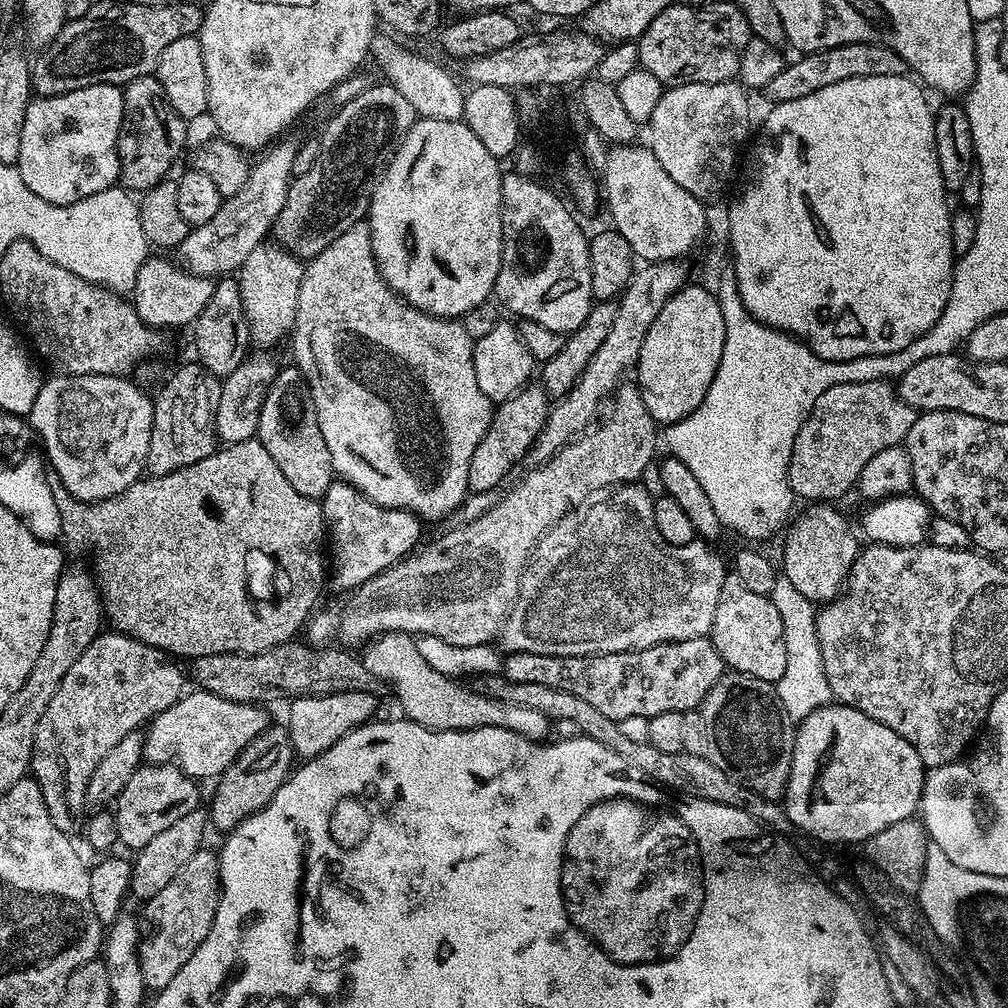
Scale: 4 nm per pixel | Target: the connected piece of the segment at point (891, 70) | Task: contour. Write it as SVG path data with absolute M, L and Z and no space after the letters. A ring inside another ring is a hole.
M854 42L846 46L834 46L817 52L805 52L795 57L797 60L785 63L782 74L776 75L768 84L766 95L772 102L794 102L794 98L806 98L814 90L822 90L822 86L834 86L834 82L842 82L846 78L870 78L871 76L905 75L904 60L894 50L881 44Z

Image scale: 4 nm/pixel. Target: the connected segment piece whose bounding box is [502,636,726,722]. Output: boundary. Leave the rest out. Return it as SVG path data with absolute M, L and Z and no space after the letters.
M708 636L686 638L633 652L601 656L551 656L510 652L503 657L502 673L510 682L534 682L570 691L612 720L657 716L699 709L711 688L725 674L724 659Z

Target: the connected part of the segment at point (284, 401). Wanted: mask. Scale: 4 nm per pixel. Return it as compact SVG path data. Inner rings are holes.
M281 367L267 385L256 436L262 446L270 450L270 458L278 462L278 470L286 474L286 482L290 482L290 486L294 486L298 494L322 498L328 487L334 483L330 450L326 450L326 438L322 438L322 430L318 430L314 398L299 368Z

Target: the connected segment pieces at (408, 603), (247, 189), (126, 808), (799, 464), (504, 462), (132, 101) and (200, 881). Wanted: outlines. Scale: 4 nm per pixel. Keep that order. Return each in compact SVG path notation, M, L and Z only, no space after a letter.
M632 382L621 383L611 404L612 417L597 432L589 431L581 435L555 452L545 464L535 465L531 469L532 473L517 488L510 489L505 496L501 495L496 505L482 514L482 518L474 518L474 522L453 527L453 532L438 537L424 549L421 547L413 551L355 589L347 597L349 600L344 613L338 616L339 643L344 646L363 646L383 632L407 632L417 637L434 635L455 646L491 645L499 637L500 627L504 625L509 610L518 598L524 567L528 565L528 557L532 555L541 536L566 513L581 507L591 492L639 481L643 472L653 463L656 444L658 448L658 425L652 419L650 410L646 410L640 389Z
M288 140L285 144L279 144L269 147L261 155L265 156L249 167L246 186L242 186L238 194L227 197L210 222L195 225L189 231L178 249L179 263L186 271L195 276L227 277L239 270L246 258L250 258L250 250L254 250L254 246L269 239L275 229L278 214L282 214L282 206L286 206L288 185L294 179L294 158L300 149L297 141Z
M145 763L137 768L134 774L130 774L130 782L122 786L122 790L116 795L114 801L114 815L116 818L116 839L121 845L125 844L129 850L135 850L146 846L150 838L155 838L161 830L167 830L173 822L178 822L186 814L190 814L201 803L200 792L196 789L197 781L187 776L177 765Z
M875 380L830 386L814 402L790 454L788 485L793 497L801 496L804 502L839 501L839 496L859 485L862 470L874 454L903 445L918 413L890 385L888 380Z
M526 386L518 394L511 396L509 400L495 405L490 426L482 442L478 442L478 450L474 450L470 458L469 493L496 492L499 484L515 470L516 463L527 457L538 434L542 434L548 421L550 397L543 387L532 387Z
M155 75L139 76L123 85L124 117L118 138L119 183L133 194L143 194L169 175L172 163L184 148L189 125L168 105L166 94Z
M215 851L195 852L174 874L174 879L163 890L158 890L152 900L147 901L148 916L156 927L153 936L145 935L140 942L140 965L144 987L148 990L164 988L190 962L194 950L212 932L212 923L216 917L216 908L220 905L220 870Z

